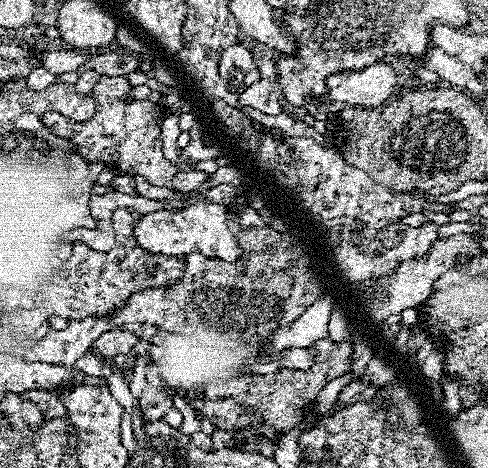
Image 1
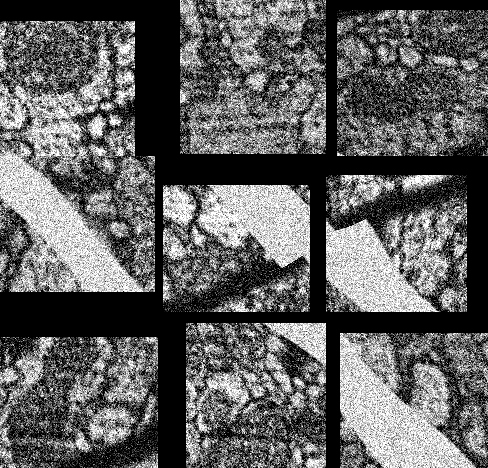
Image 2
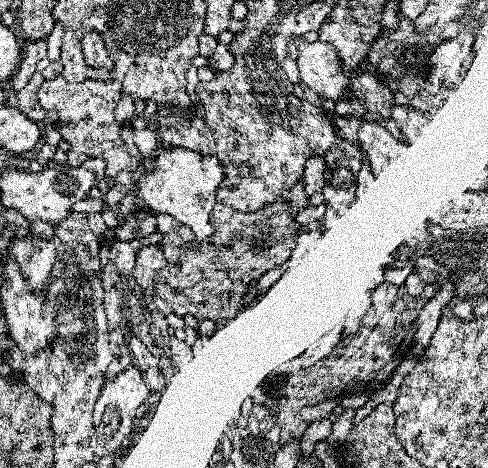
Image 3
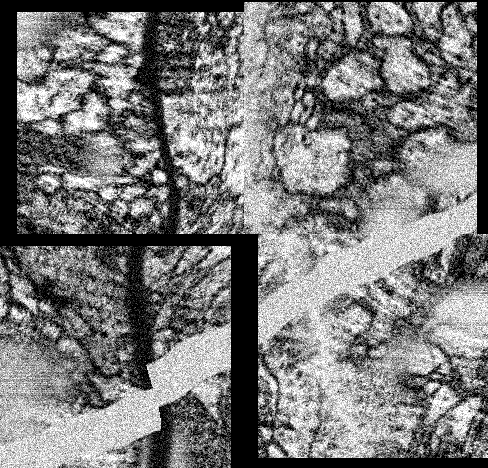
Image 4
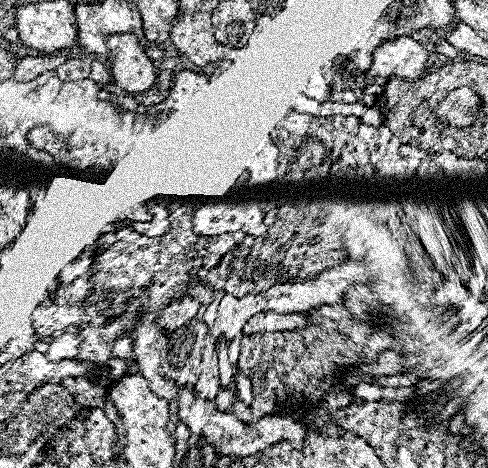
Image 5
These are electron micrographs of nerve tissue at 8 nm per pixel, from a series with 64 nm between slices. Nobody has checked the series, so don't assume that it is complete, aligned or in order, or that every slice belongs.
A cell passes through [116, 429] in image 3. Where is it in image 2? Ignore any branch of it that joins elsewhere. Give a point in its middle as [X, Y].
[225, 391]

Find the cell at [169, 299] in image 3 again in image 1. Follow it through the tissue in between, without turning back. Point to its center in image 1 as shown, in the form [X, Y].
[240, 303]

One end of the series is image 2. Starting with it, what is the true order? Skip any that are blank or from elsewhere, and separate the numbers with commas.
2, 4, 3, 5, 1

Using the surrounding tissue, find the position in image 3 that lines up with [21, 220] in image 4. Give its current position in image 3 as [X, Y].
[428, 326]

